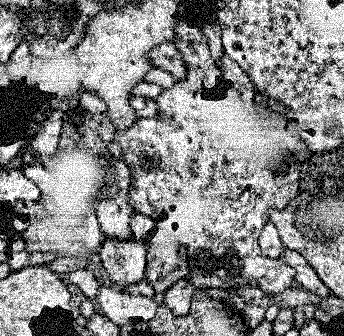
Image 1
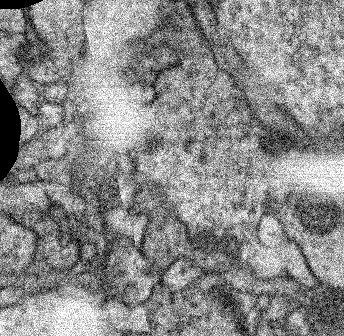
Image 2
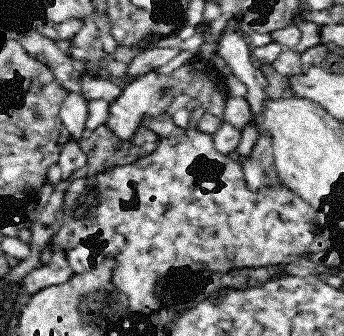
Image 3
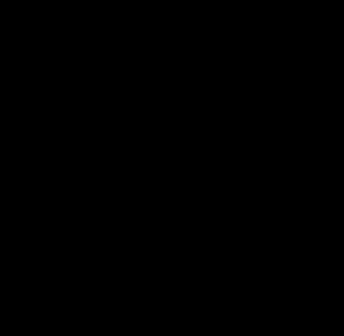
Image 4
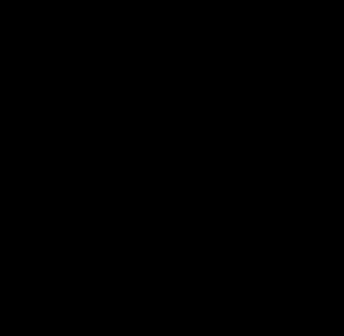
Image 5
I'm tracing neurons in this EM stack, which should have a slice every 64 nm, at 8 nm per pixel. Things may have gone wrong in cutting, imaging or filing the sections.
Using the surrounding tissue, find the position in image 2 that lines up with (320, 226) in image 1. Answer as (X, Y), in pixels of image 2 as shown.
(321, 217)

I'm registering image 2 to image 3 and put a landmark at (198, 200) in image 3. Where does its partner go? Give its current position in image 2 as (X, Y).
(190, 136)

